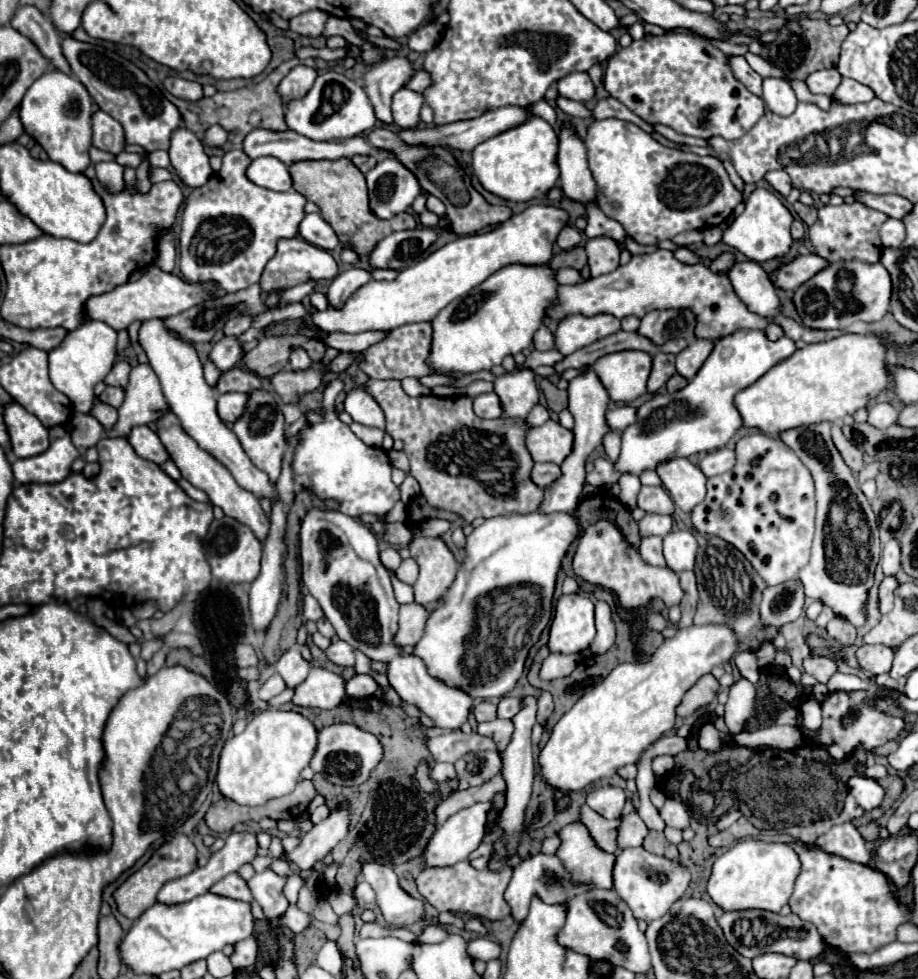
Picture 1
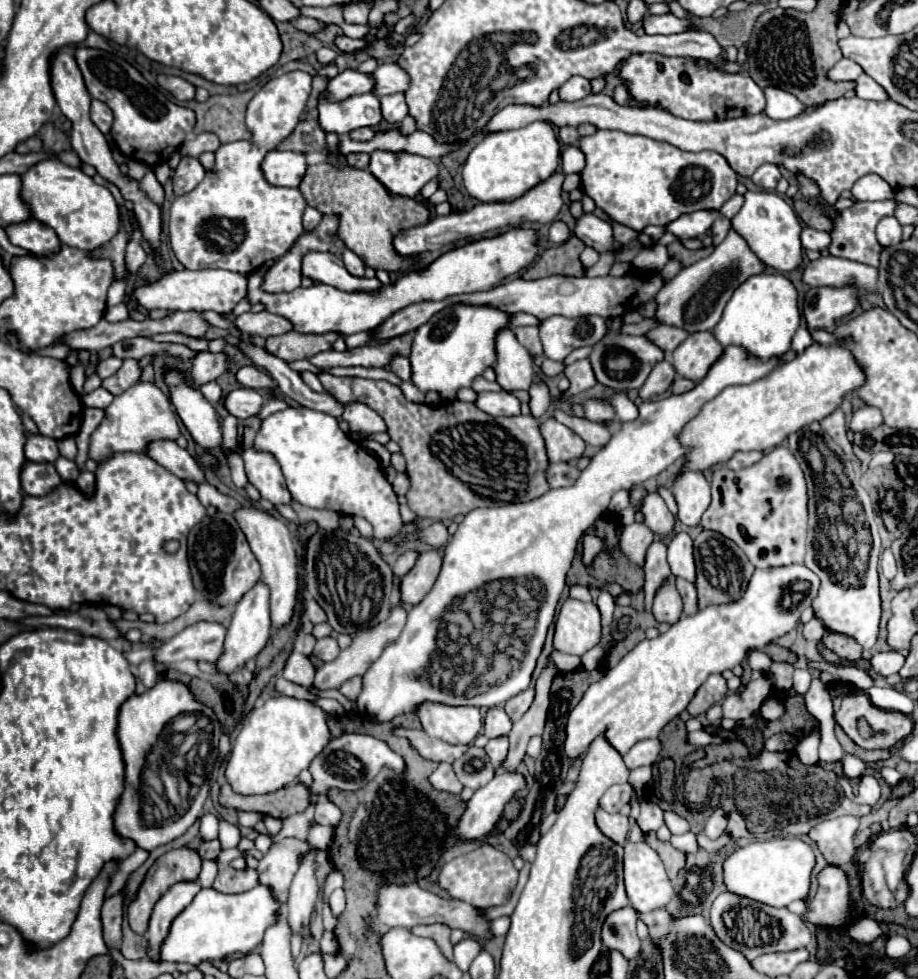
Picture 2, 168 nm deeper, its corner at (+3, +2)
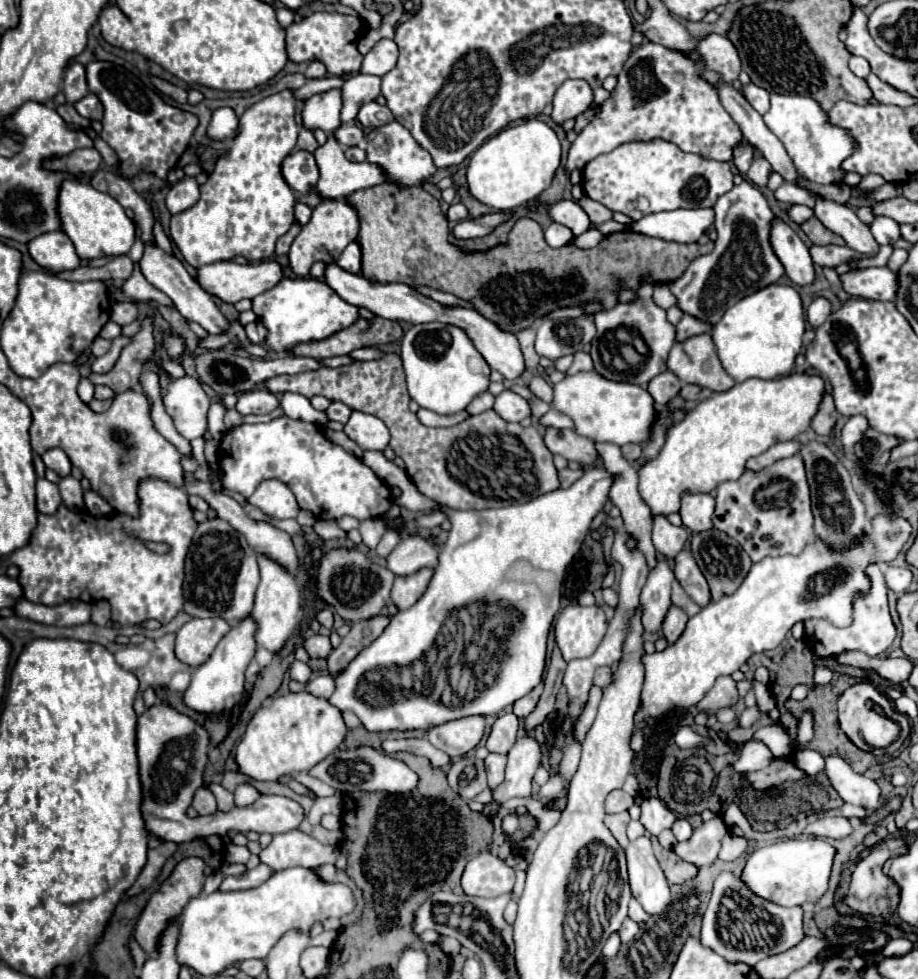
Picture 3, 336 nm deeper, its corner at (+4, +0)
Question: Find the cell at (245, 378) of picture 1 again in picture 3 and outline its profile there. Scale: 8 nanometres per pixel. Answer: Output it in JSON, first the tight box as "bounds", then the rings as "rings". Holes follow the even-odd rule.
{"bounds":[264,353,560,511],"rings":[[[384,353],[380,359],[372,361],[352,361],[350,365],[336,369],[322,367],[296,375],[280,375],[264,385],[272,393],[292,391],[308,399],[324,395],[330,401],[348,405],[352,411],[362,411],[382,419],[392,435],[390,447],[406,463],[406,473],[418,491],[446,507],[472,511],[504,507],[526,503],[560,487],[552,453],[544,445],[536,427],[508,423],[494,409],[474,415],[454,427],[424,427],[408,409],[410,397],[406,391],[402,359],[396,353]],[[452,459],[456,459],[456,467],[452,467]]]}

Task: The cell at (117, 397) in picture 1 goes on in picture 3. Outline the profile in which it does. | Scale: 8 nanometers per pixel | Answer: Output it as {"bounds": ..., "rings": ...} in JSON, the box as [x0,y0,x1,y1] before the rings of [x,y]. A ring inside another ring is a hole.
{"bounds":[88,317,156,393],"rings":[[[146,317],[140,321],[140,331],[130,337],[130,343],[122,349],[120,359],[112,367],[112,371],[96,375],[90,373],[88,379],[94,385],[108,385],[114,393],[122,393],[132,389],[138,383],[138,377],[142,373],[142,365],[146,359],[150,359],[152,349],[156,345],[154,335],[152,335],[152,323],[154,317]]]}

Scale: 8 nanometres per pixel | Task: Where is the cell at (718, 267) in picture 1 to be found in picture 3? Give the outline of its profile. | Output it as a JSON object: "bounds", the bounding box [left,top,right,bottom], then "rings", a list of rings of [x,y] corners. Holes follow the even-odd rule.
{"bounds":[668,179,784,325],"rings":[[[744,179],[744,183],[734,185],[716,201],[714,211],[714,225],[718,231],[714,251],[694,259],[686,269],[684,277],[668,285],[678,299],[678,307],[684,313],[694,315],[710,325],[716,325],[720,321],[720,317],[730,305],[730,295],[736,295],[736,301],[740,301],[742,297],[776,283],[784,273],[784,267],[770,245],[774,213],[770,211],[764,195],[758,187],[754,187],[754,183]]]}

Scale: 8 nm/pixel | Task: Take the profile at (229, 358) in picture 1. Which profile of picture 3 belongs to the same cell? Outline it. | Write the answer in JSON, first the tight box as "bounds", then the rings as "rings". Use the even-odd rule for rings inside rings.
{"bounds":[164,377,210,439],"rings":[[[196,377],[174,379],[164,395],[164,409],[172,417],[176,431],[184,439],[204,437],[210,397]]]}

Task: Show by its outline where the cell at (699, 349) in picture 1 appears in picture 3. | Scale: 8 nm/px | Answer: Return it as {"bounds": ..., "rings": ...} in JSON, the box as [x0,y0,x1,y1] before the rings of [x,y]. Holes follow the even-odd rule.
{"bounds":[668,333,734,391],"rings":[[[708,333],[674,343],[668,355],[668,369],[682,383],[694,383],[712,391],[728,391],[734,387],[732,377],[724,373],[716,357],[716,347]]]}

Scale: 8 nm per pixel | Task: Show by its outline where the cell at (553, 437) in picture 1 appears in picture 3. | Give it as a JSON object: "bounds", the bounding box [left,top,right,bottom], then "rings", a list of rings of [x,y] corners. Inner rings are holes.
{"bounds":[544,427,598,467],"rings":[[[548,427],[544,443],[552,453],[562,455],[568,461],[576,461],[582,467],[592,467],[598,461],[598,451],[594,447],[594,441],[588,441],[586,437],[576,437],[572,429]]]}

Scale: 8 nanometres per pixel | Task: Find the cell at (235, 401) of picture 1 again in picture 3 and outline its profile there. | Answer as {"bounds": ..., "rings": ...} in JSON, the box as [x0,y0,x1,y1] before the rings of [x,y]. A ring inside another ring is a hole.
{"bounds":[238,389,280,415],"rings":[[[254,389],[254,391],[248,391],[248,393],[242,393],[238,397],[238,413],[242,415],[248,415],[248,413],[270,413],[274,411],[276,407],[280,407],[280,401],[276,399],[274,393],[270,391],[260,391],[260,389]]]}

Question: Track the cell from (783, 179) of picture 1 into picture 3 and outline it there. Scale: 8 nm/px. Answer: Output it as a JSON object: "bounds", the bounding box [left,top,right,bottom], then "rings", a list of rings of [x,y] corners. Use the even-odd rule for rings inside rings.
{"bounds":[748,157,772,187],"rings":[[[758,157],[758,159],[752,161],[752,165],[750,165],[750,169],[748,169],[748,179],[750,179],[754,185],[764,187],[766,181],[768,181],[768,177],[770,177],[770,173],[772,173],[772,167],[768,165],[768,161],[766,161],[764,157]]]}

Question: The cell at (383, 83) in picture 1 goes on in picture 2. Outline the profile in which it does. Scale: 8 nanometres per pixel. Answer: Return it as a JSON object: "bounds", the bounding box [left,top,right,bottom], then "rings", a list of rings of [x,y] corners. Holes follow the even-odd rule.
{"bounds":[327,69,377,99],"rings":[[[345,69],[337,77],[333,77],[327,85],[329,99],[345,99],[357,93],[373,93],[377,81],[373,73],[361,73],[357,69]]]}

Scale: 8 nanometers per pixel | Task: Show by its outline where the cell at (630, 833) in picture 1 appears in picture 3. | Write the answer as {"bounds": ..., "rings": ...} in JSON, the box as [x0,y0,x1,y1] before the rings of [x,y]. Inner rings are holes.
{"bounds":[642,799,676,835],"rings":[[[646,799],[642,803],[642,825],[650,835],[660,835],[664,829],[670,829],[676,821],[676,815],[668,809],[662,799]]]}

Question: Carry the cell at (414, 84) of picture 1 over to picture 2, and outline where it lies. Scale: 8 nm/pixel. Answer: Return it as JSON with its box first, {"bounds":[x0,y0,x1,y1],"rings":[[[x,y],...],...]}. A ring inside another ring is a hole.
{"bounds":[373,63,411,97],"rings":[[[397,63],[379,65],[373,71],[373,75],[377,75],[377,97],[389,95],[389,93],[407,91],[409,85],[411,85],[409,73],[401,65],[397,65]]]}

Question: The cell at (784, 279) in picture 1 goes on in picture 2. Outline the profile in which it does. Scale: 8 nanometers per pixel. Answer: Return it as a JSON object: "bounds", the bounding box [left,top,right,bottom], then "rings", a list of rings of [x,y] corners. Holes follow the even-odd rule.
{"bounds":[801,255,877,293],"rings":[[[823,255],[815,261],[809,261],[809,265],[803,267],[801,281],[807,283],[809,287],[821,287],[821,285],[841,287],[849,281],[855,281],[861,289],[875,293],[877,269],[865,267],[865,265],[849,261],[849,259]]]}

